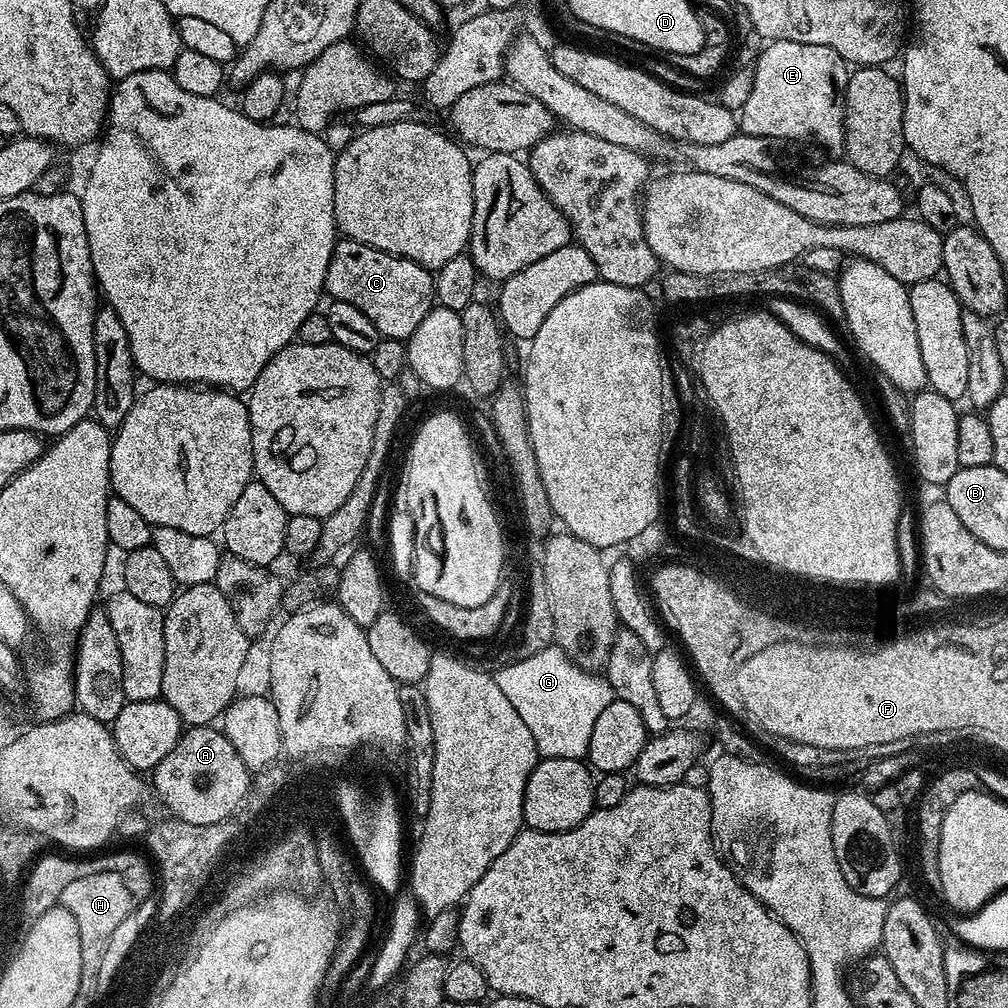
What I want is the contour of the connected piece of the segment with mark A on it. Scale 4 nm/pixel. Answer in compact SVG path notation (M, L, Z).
M192 726L181 731L180 741L156 768L151 769L150 776L161 802L173 817L206 827L228 819L234 806L247 797L250 769L219 727Z

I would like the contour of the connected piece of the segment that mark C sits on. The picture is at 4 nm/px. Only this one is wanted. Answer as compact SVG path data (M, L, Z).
M337 239L336 248L326 270L325 293L332 300L358 306L383 338L408 341L418 330L422 318L434 307L434 276L429 269L418 266L403 256L392 256L357 240Z

